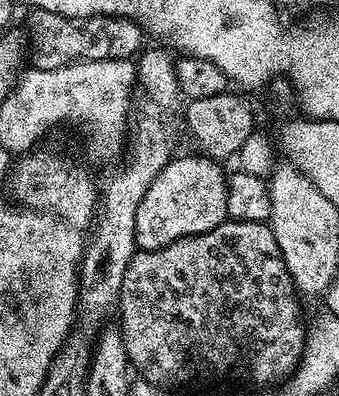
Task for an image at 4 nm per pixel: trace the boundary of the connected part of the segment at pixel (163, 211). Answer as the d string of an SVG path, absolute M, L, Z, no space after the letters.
M204 156L196 157L170 158L159 176L151 180L151 188L147 188L135 212L135 236L140 249L167 248L167 244L175 244L175 240L211 232L211 228L226 221L229 191L226 171L221 171L220 161Z

